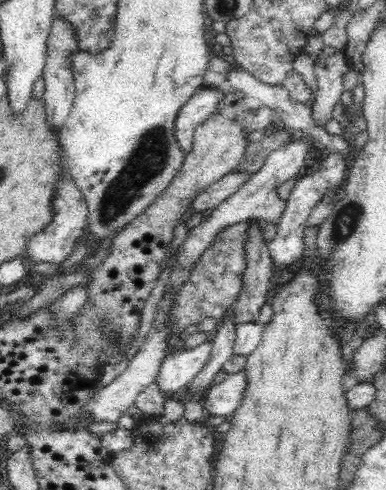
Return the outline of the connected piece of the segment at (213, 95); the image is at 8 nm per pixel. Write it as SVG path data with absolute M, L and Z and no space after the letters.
M205 88L197 90L191 99L177 112L174 123L175 140L184 154L189 154L194 142L195 130L216 110L218 101L224 98L224 88Z

